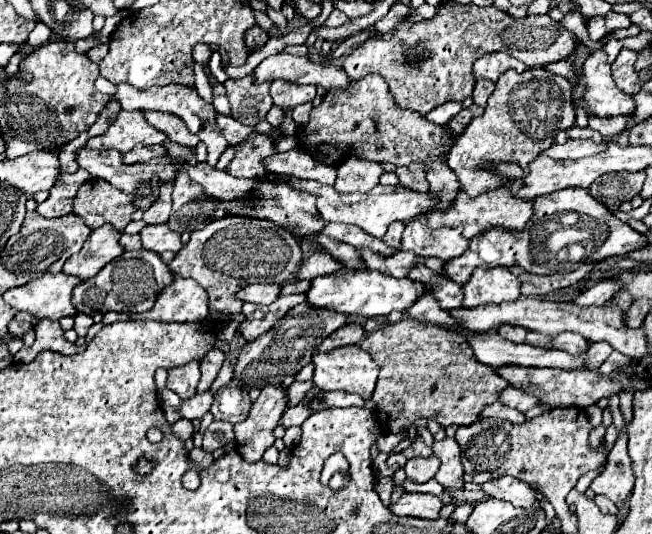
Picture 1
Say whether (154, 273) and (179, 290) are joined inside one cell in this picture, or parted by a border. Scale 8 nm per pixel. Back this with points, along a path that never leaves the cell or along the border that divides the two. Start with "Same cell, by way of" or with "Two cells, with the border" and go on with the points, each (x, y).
Two cells, with the border (131, 314), (145, 313), (147, 310), (150, 310), (162, 289), (171, 285), (175, 276)

